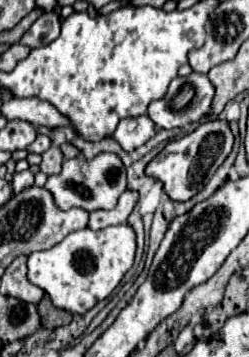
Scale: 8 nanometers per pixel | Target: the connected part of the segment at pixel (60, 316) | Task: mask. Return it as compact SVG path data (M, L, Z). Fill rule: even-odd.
M47 295L39 301L37 309L39 309L39 315L41 315L41 325L45 329L57 329L61 325L69 325L71 323L71 313L53 307L53 303L51 303L51 299Z

